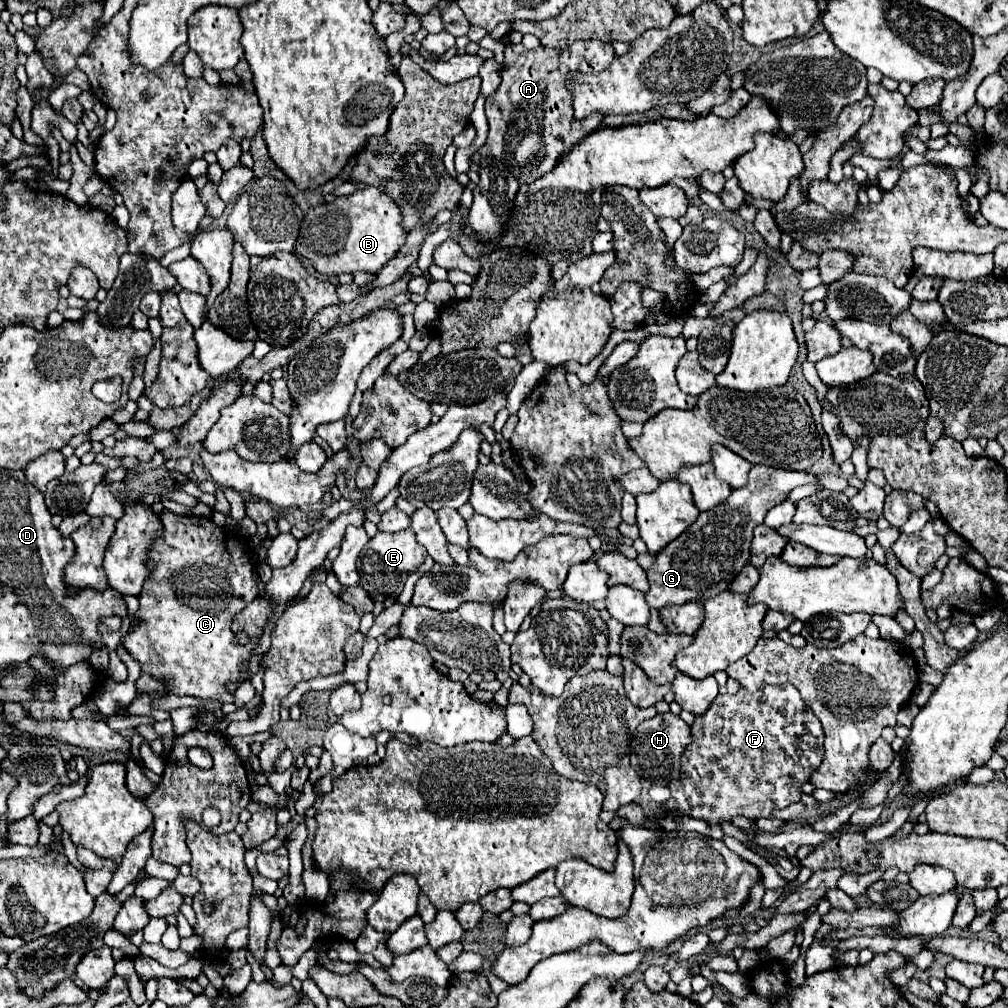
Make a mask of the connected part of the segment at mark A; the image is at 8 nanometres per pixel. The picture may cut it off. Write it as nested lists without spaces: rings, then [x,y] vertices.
[[[577,40],[563,50],[543,46],[527,50],[523,44],[509,44],[501,70],[503,82],[485,104],[489,138],[471,156],[473,164],[479,164],[483,158],[495,158],[515,174],[521,186],[551,172],[551,168],[557,166],[555,156],[573,148],[573,144],[597,128],[604,118],[602,114],[591,114],[583,122],[573,118],[573,104],[567,88],[569,76],[577,72],[597,74],[611,66],[613,60],[613,46],[601,40]]]

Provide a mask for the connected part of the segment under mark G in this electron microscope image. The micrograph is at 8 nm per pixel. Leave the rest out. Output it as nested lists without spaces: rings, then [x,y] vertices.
[[[755,464],[749,472],[749,484],[747,486],[733,490],[729,494],[729,498],[723,504],[719,504],[717,508],[713,508],[709,512],[701,512],[699,518],[677,540],[673,540],[669,544],[669,548],[665,548],[665,552],[661,552],[661,556],[657,556],[657,562],[647,570],[651,588],[645,594],[645,598],[647,598],[649,606],[651,608],[665,608],[669,604],[699,602],[699,600],[713,598],[713,596],[721,594],[723,590],[727,590],[729,584],[737,578],[741,568],[751,558],[753,528],[763,522],[765,514],[775,504],[781,504],[783,500],[787,500],[787,496],[793,488],[809,484],[809,482],[817,482],[817,478],[819,476],[811,474],[811,472],[789,472],[789,470],[779,470],[779,468],[771,468],[771,466],[765,466],[765,464]]]

